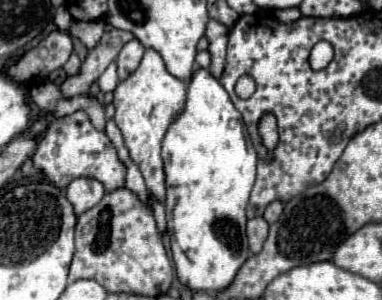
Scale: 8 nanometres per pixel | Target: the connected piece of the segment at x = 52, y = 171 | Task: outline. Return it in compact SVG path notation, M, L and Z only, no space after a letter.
M76 111L52 123L42 139L42 145L38 145L34 153L34 165L40 167L46 179L56 187L66 187L76 177L94 177L104 183L106 191L112 191L112 185L124 185L126 177L126 167L118 161L110 139L106 133L92 127L84 111Z

